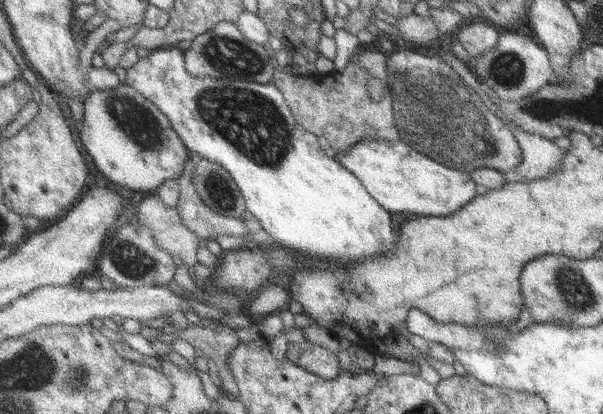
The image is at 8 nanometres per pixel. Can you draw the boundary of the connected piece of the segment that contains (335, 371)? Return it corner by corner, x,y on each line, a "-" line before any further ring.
306,340
301,343
289,343
285,358
322,379
333,379
340,373
336,356

